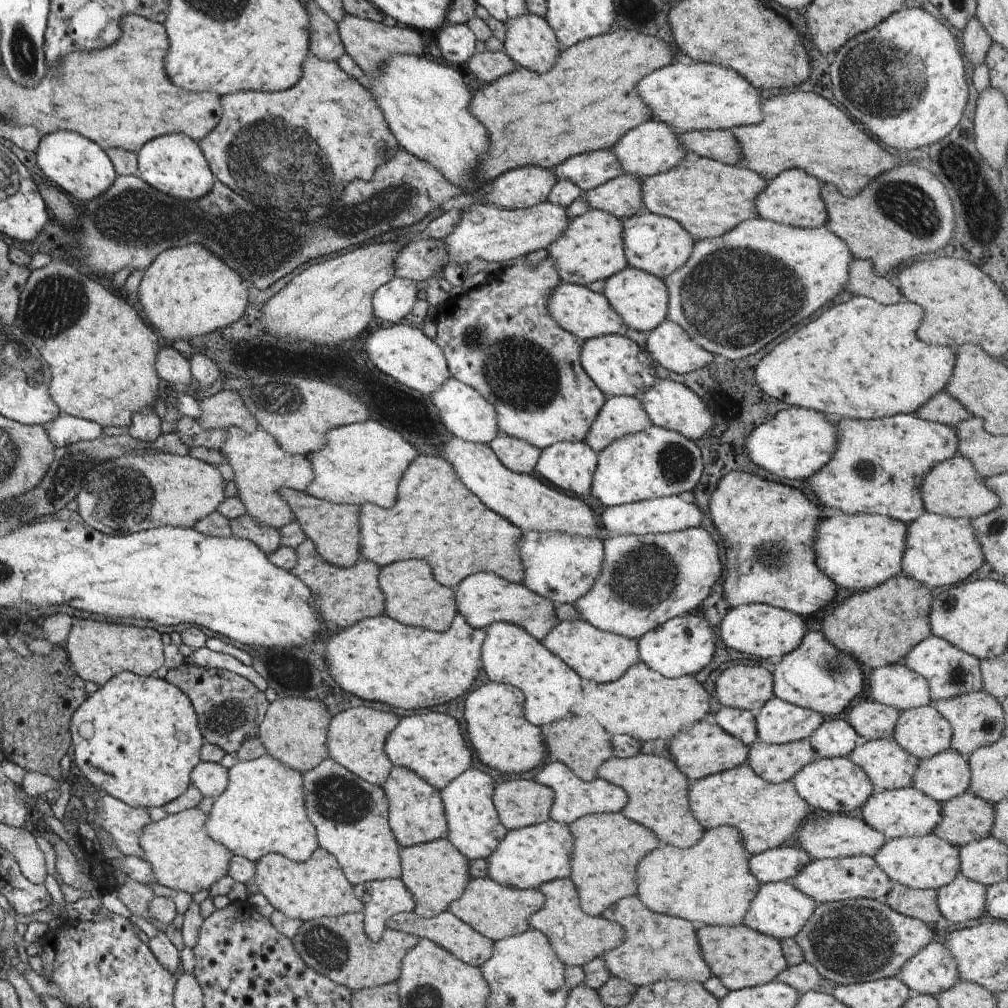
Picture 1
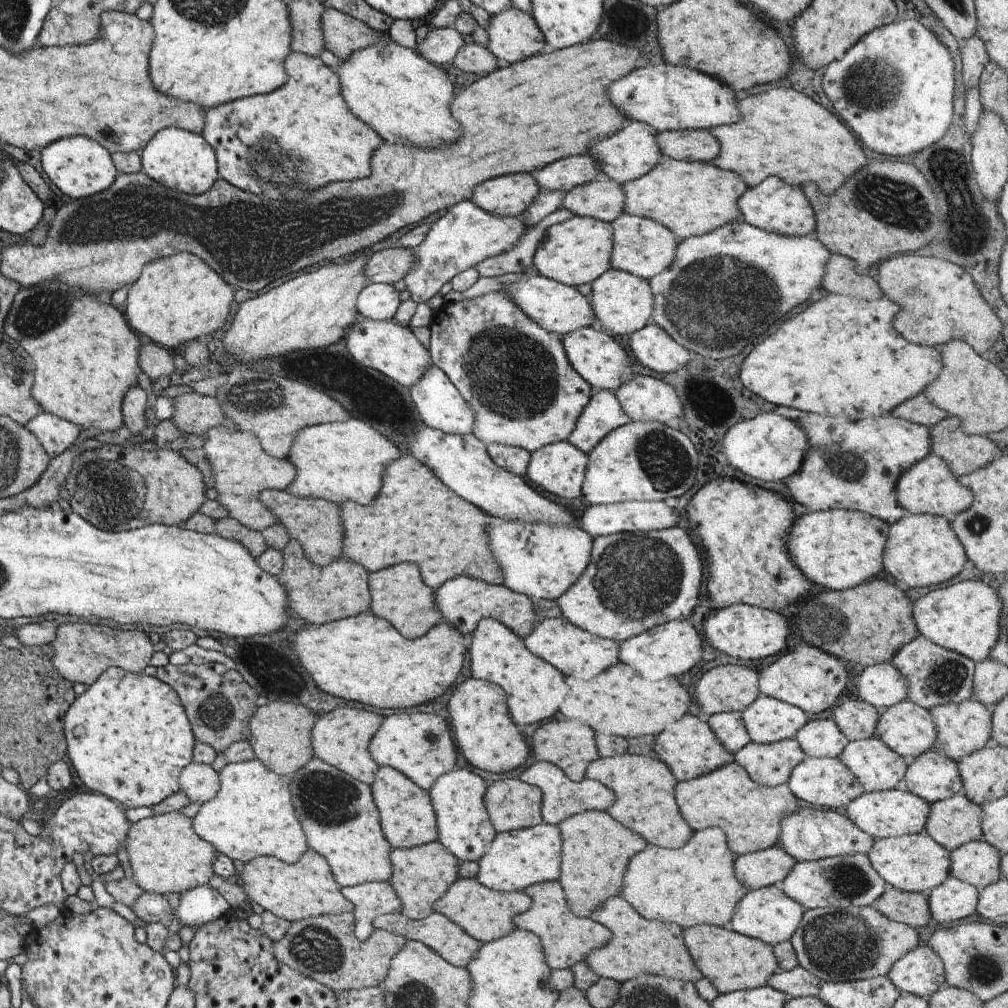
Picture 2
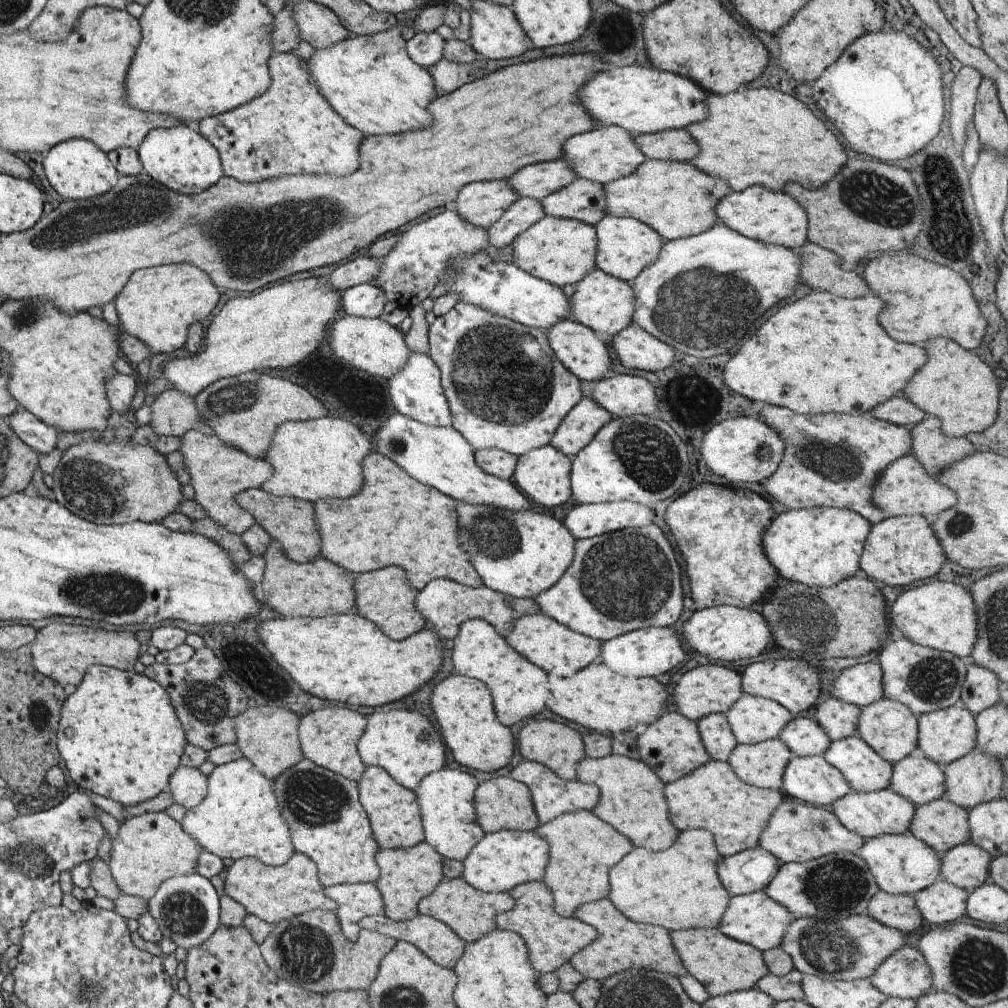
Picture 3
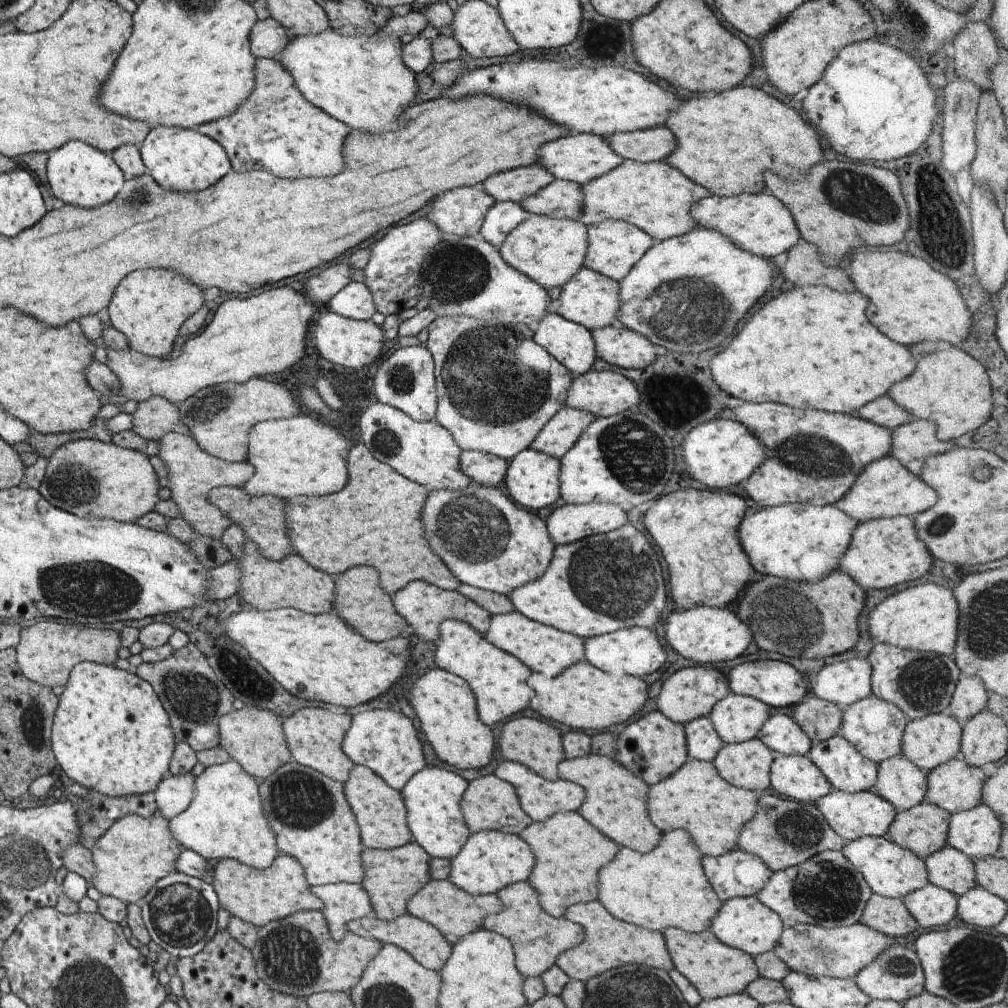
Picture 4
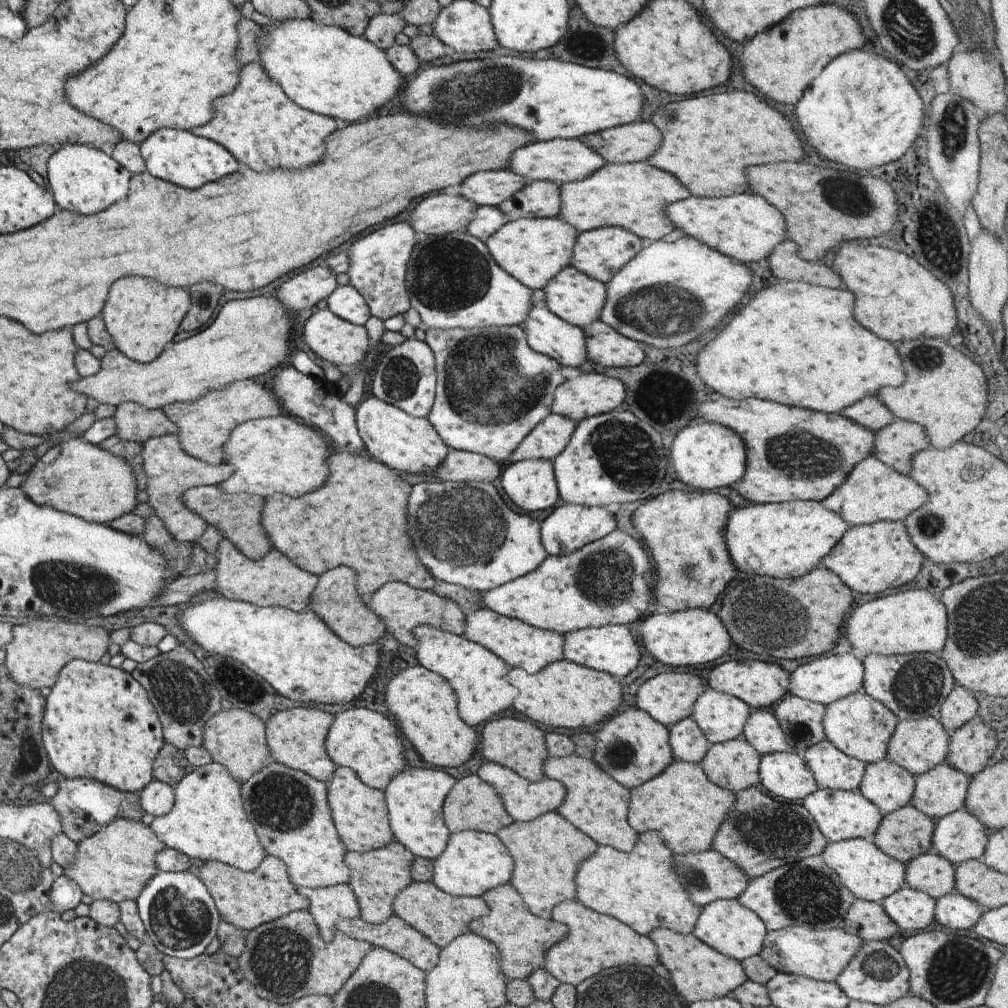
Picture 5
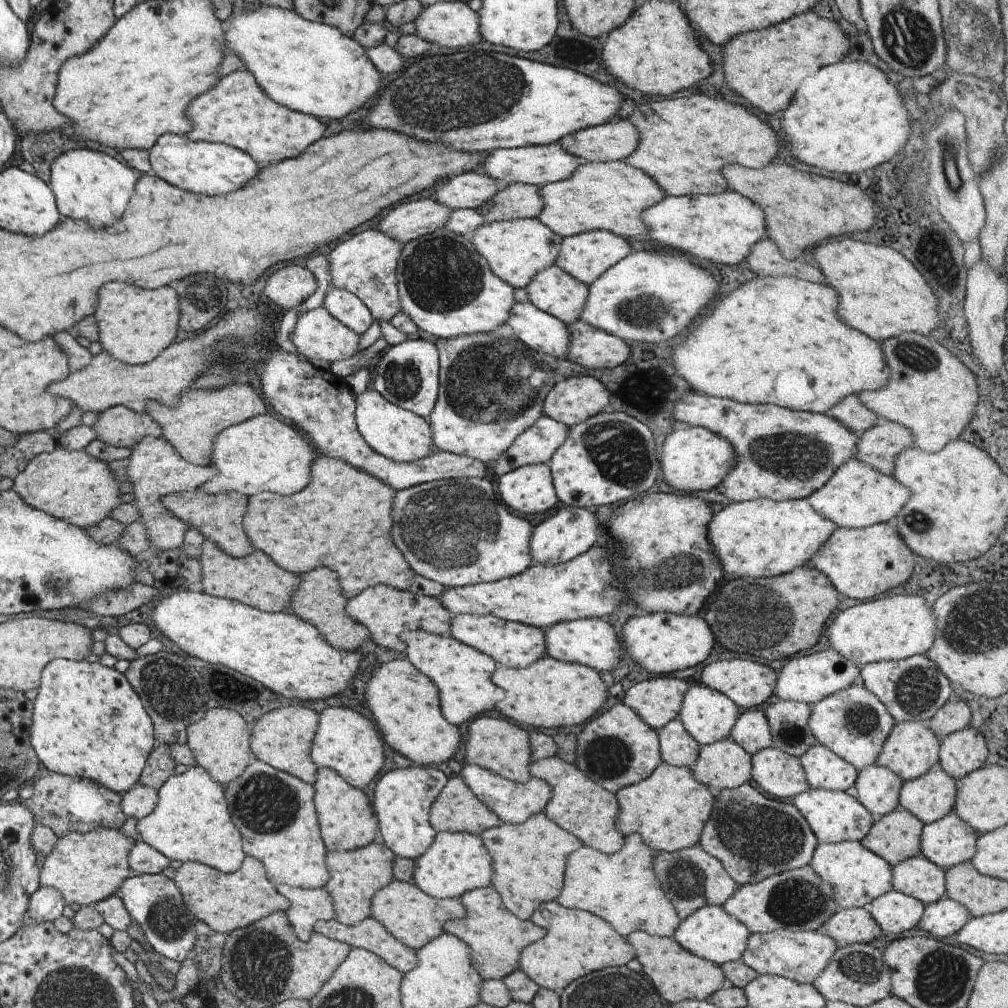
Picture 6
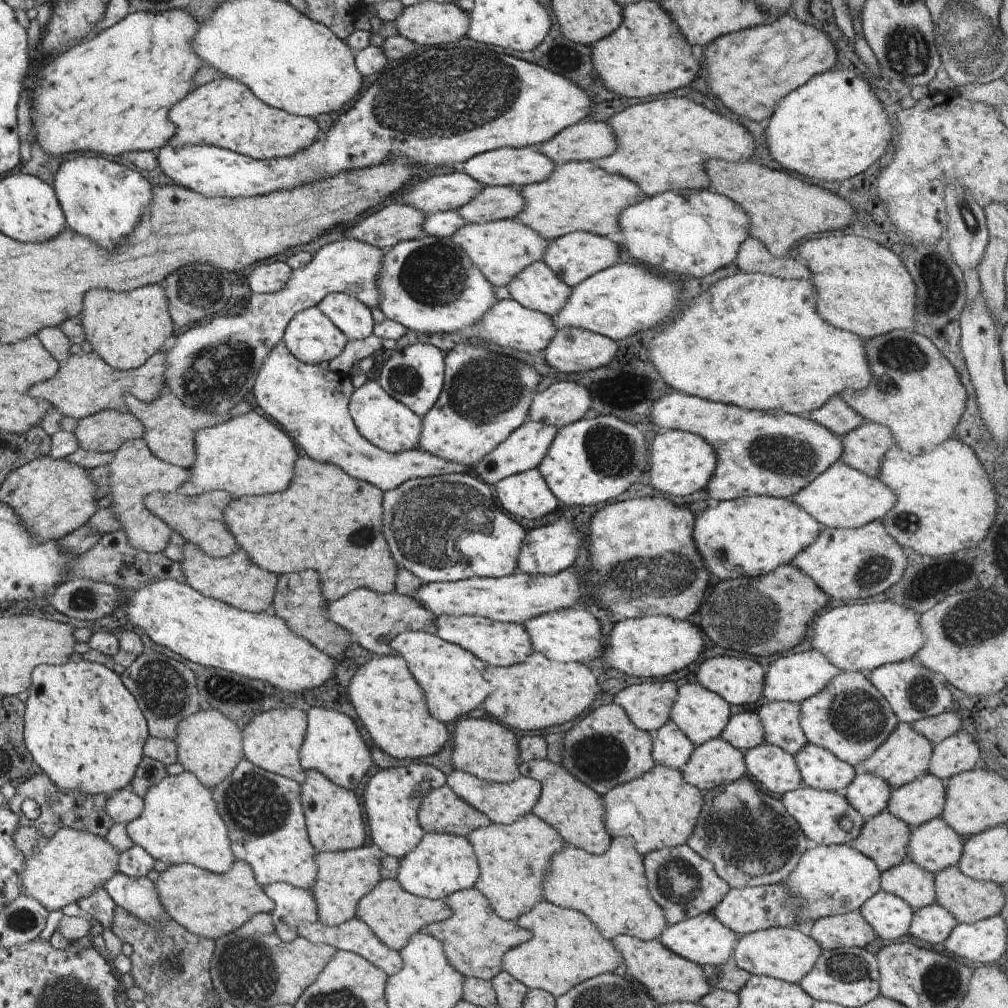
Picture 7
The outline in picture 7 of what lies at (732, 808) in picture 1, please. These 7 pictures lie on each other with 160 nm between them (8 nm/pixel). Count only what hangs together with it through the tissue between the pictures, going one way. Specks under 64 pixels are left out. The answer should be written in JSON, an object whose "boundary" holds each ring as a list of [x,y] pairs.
{"boundary":[[[655,765],[646,774],[603,795],[604,828],[611,839],[630,837],[642,856],[659,849],[683,846],[700,816],[704,804],[702,794],[698,788],[686,784],[681,770]]]}

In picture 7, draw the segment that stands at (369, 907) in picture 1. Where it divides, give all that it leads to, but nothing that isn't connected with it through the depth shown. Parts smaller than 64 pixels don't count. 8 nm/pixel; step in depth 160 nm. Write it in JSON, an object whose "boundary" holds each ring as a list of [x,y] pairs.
{"boundary":[[[278,882],[264,890],[276,905],[276,910],[270,916],[282,941],[293,943],[300,937],[302,925],[318,921],[312,889]]]}

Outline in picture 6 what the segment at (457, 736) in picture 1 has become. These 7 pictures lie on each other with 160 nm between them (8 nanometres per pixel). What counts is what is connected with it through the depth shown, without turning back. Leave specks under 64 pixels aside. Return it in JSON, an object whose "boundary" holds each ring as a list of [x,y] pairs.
{"boundary":[[[328,708],[319,716],[310,754],[314,764],[334,769],[347,783],[364,790],[384,766],[384,741],[366,716],[348,708]]]}

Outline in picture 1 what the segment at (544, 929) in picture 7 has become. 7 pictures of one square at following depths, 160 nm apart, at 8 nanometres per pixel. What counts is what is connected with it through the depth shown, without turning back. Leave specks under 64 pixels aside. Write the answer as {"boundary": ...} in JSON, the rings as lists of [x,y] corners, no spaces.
{"boundary":[[[638,896],[623,898],[600,915],[609,921],[620,923],[625,930],[625,939],[604,958],[612,976],[631,982],[636,987],[660,981],[682,981],[703,984],[714,974],[703,959],[697,937],[697,924],[675,916],[650,912],[638,900]]]}

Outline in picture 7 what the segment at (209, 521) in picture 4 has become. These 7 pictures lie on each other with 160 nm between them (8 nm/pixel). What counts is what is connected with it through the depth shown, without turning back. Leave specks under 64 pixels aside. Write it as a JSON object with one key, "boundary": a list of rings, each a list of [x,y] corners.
{"boundary":[[[142,437],[128,440],[122,444],[121,448],[118,448],[118,451],[113,453],[114,460],[108,466],[110,476],[105,481],[111,489],[108,496],[112,497],[108,508],[112,510],[112,513],[121,523],[122,530],[126,532],[126,540],[132,548],[146,553],[164,551],[168,547],[170,536],[174,534],[174,531],[160,517],[154,516],[146,508],[145,497],[155,491],[179,491],[182,484],[190,479],[189,470],[161,460],[152,452]]]}

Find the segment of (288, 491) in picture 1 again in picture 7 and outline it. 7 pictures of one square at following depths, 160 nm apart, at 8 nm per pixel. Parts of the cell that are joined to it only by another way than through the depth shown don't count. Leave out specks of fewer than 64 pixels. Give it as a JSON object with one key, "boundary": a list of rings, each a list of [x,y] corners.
{"boundary":[[[155,491],[145,497],[144,504],[154,516],[160,517],[174,532],[179,532],[187,543],[198,545],[210,557],[224,557],[240,550],[225,524],[225,509],[233,500],[233,496],[225,491],[195,496],[187,496],[179,491]]]}

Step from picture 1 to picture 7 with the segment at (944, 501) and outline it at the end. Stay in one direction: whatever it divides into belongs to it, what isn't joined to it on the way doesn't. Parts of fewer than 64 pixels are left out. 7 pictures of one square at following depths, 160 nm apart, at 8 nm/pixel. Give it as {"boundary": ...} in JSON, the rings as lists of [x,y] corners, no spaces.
{"boundary":[[[840,461],[834,462],[814,482],[810,482],[789,499],[820,524],[836,529],[856,529],[873,521],[881,522],[886,512],[896,504],[894,492],[882,484],[878,477],[868,477]]]}

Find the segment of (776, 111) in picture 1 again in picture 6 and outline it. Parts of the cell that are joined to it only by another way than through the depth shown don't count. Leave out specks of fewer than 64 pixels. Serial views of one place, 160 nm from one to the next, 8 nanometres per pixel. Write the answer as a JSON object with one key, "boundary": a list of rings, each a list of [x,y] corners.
{"boundary":[[[699,92],[681,98],[650,102],[646,106],[640,106],[638,112],[628,110],[625,115],[639,130],[639,143],[635,151],[623,161],[647,172],[670,197],[718,195],[730,190],[722,174],[724,167],[740,164],[759,169],[776,161],[776,154],[778,154],[780,136],[776,136],[776,132],[754,112],[724,97],[718,100],[716,97]]]}

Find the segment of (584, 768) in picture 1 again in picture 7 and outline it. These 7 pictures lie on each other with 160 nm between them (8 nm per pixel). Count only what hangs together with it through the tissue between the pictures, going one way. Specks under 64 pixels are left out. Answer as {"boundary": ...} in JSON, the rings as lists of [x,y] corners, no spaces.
{"boundary":[[[464,718],[456,723],[452,738],[452,767],[462,772],[488,780],[506,783],[519,778],[520,754],[516,732],[494,720]]]}

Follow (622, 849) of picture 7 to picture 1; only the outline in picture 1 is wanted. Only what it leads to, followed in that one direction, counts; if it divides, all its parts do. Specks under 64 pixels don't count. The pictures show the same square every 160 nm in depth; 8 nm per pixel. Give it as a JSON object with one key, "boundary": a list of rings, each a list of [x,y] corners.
{"boundary":[[[724,825],[705,831],[704,836],[688,850],[664,846],[649,852],[637,866],[637,892],[640,900],[654,912],[700,922],[703,925],[733,927],[742,925],[760,882],[749,869],[751,854],[746,850],[737,828]]]}

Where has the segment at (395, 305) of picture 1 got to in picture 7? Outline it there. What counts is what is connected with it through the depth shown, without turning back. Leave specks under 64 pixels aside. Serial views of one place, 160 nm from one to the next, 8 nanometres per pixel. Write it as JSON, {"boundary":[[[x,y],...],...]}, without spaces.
{"boundary":[[[330,293],[317,308],[347,339],[366,339],[373,334],[375,321],[371,309],[345,293]]]}

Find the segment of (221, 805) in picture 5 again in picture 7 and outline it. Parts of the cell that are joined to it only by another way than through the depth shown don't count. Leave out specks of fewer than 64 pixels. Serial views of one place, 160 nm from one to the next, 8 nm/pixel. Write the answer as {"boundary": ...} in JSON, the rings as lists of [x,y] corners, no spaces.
{"boundary":[[[190,772],[167,775],[161,782],[148,788],[144,796],[144,811],[138,819],[128,823],[126,832],[133,844],[148,856],[167,865],[190,863],[212,873],[229,872],[236,861],[230,850],[228,828],[218,814],[212,789],[202,785]]]}

